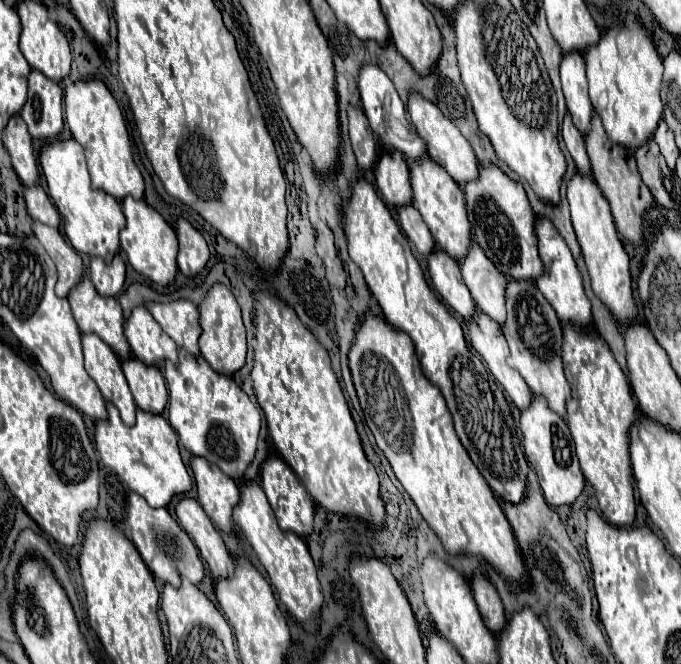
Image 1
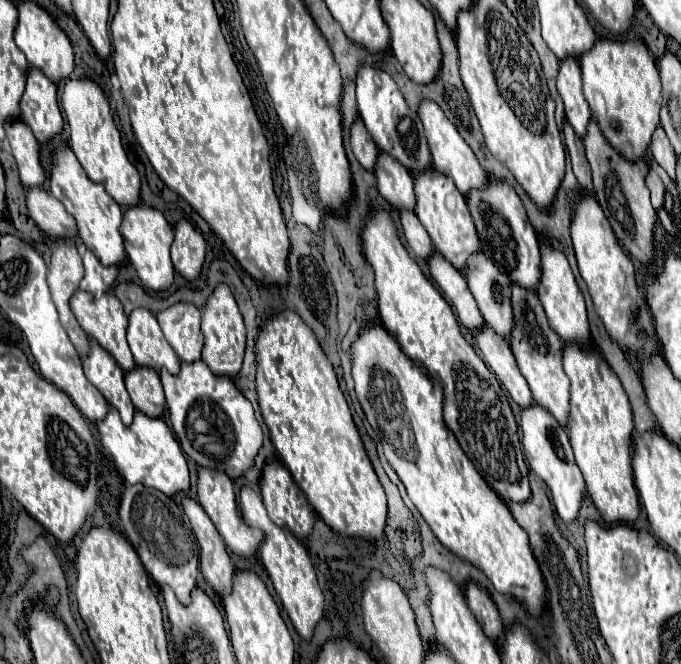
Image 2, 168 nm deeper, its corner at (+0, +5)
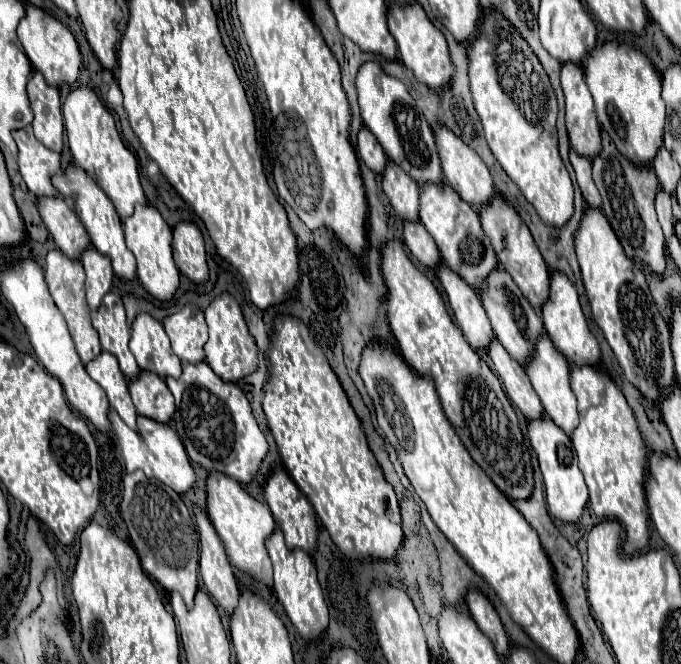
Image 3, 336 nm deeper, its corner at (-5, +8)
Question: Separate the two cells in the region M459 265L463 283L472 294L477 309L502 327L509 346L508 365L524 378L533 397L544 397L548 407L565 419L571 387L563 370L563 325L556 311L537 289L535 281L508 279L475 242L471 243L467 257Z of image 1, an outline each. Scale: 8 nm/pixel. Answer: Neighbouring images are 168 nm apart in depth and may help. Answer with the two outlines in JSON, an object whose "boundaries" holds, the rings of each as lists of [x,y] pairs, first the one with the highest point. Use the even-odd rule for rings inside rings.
{"boundaries":[[[[475,242],[471,243],[467,257],[459,265],[463,283],[472,294],[477,309],[502,327],[507,320],[508,278],[497,270]]],[[[508,279],[506,287],[507,320],[502,333],[509,346],[507,363],[524,378],[533,397],[544,397],[548,407],[565,419],[571,387],[563,370],[561,358],[563,325],[556,311],[535,286],[535,281]]]]}

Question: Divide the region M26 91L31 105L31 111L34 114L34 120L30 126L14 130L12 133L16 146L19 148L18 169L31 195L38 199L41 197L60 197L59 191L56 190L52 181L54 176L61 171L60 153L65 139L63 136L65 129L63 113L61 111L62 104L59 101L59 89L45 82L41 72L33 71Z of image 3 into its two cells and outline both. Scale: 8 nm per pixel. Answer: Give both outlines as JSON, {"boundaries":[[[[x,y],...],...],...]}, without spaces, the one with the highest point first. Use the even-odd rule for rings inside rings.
{"boundaries":[[[[33,71],[26,91],[34,114],[31,127],[38,142],[61,153],[64,146],[64,122],[58,87],[45,82],[43,74]]],[[[31,126],[14,130],[12,136],[19,148],[18,169],[31,195],[38,199],[60,197],[52,181],[61,171],[60,153],[38,142]]]]}

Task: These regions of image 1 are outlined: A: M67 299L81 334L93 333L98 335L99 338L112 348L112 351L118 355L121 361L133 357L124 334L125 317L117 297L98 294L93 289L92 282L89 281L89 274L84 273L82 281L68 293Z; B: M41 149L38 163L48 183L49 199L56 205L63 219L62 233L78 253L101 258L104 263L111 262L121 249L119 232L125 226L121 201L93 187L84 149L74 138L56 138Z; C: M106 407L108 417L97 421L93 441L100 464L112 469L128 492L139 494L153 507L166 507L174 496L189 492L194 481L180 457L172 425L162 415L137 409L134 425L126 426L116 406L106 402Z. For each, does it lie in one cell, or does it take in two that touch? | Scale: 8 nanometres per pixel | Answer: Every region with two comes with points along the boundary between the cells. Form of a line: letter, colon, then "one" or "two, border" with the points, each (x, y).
A: one
B: one
C: one

